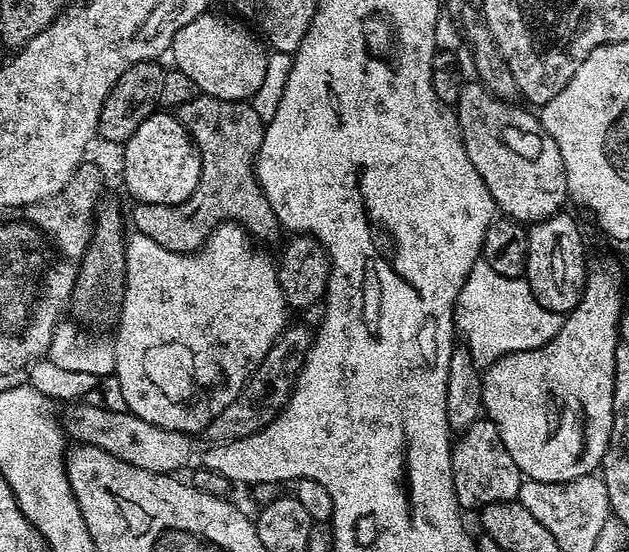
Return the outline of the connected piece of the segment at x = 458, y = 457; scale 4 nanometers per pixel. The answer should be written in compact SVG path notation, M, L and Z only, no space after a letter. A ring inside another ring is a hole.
M486 417L478 418L454 440L451 468L455 478L455 493L463 509L467 509L467 506L478 508L488 503L518 500L519 490L525 480L517 469L517 461L509 457L509 449L505 449L505 441L501 441L497 425L493 425Z

